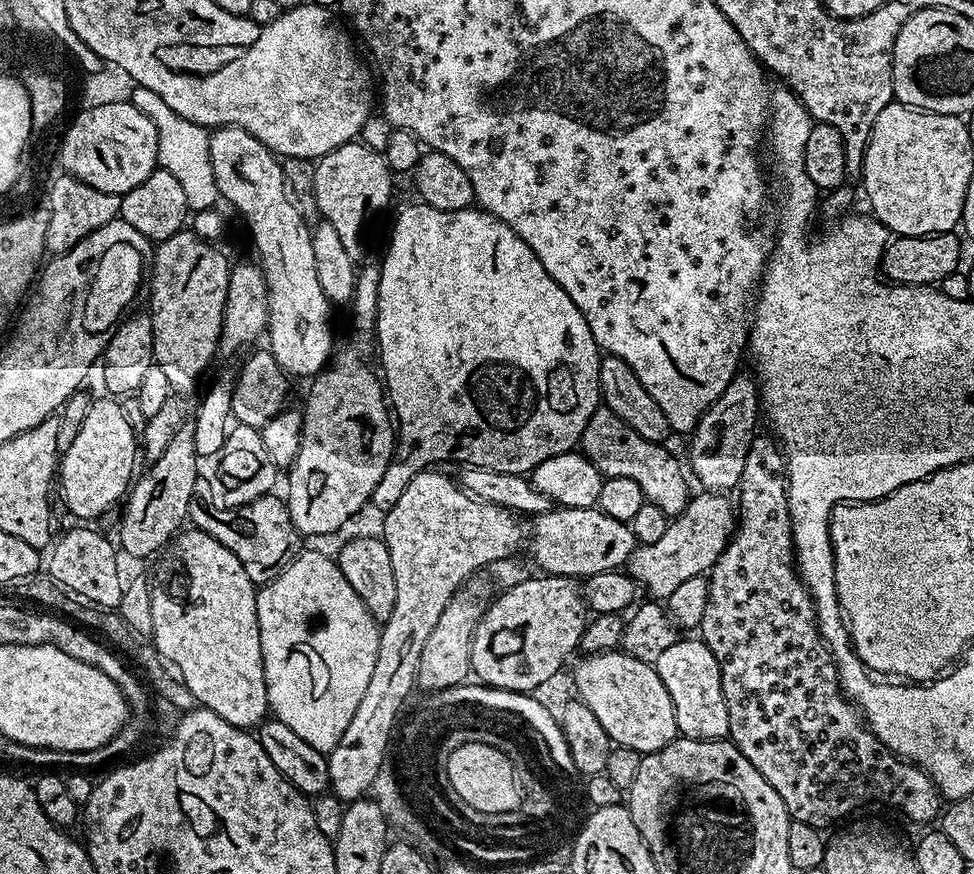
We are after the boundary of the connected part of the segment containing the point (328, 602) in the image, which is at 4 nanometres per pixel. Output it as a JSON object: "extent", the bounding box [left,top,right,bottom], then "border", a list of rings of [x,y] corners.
{"extent":[256,550,381,753],"border":[[[301,550],[278,574],[256,594],[258,630],[262,638],[262,662],[266,678],[266,694],[271,715],[290,726],[303,741],[322,753],[330,753],[338,746],[338,738],[346,734],[366,685],[374,662],[378,662],[378,642],[381,625],[372,615],[354,588],[342,574],[335,559],[324,552]]]}

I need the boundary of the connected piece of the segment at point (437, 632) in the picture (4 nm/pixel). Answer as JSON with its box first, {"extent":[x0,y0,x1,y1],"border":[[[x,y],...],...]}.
{"extent":[416,590,485,694],"border":[[[461,590],[442,610],[442,618],[434,625],[434,630],[422,646],[422,658],[418,658],[416,688],[424,694],[446,690],[463,685],[472,670],[472,636],[476,633],[478,622],[484,616],[485,601],[480,601],[472,592]]]}

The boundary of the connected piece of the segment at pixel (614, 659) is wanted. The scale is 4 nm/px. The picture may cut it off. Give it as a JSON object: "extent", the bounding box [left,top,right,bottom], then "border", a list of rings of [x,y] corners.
{"extent":[575,650,677,754],"border":[[[622,650],[588,654],[583,659],[576,668],[575,695],[594,710],[613,745],[643,754],[677,739],[674,706],[653,665],[638,662]]]}

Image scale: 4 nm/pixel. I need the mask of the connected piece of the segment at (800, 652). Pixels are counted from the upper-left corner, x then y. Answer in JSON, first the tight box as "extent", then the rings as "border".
{"extent":[698,435,942,829],"border":[[[753,435],[750,454],[746,454],[746,463],[742,466],[742,478],[738,485],[740,492],[740,504],[738,500],[738,519],[734,524],[732,537],[728,545],[722,550],[722,554],[712,563],[706,575],[708,577],[708,597],[706,598],[706,614],[702,614],[702,622],[698,629],[699,639],[714,654],[718,662],[718,670],[722,678],[722,694],[726,698],[726,714],[728,715],[728,736],[736,749],[747,758],[750,766],[774,786],[774,794],[782,798],[789,817],[793,820],[801,820],[815,828],[823,829],[824,824],[832,824],[835,820],[844,820],[851,812],[859,808],[893,808],[901,812],[908,820],[916,824],[924,824],[927,820],[935,821],[942,812],[942,797],[934,783],[926,773],[911,760],[902,760],[896,756],[885,744],[868,729],[859,708],[848,699],[840,690],[838,674],[828,653],[828,648],[822,642],[816,625],[816,607],[812,602],[812,595],[808,588],[800,581],[800,574],[796,571],[796,553],[792,551],[792,523],[790,522],[790,508],[788,506],[788,482],[786,479],[786,461],[784,450],[780,447],[775,435]]]}

